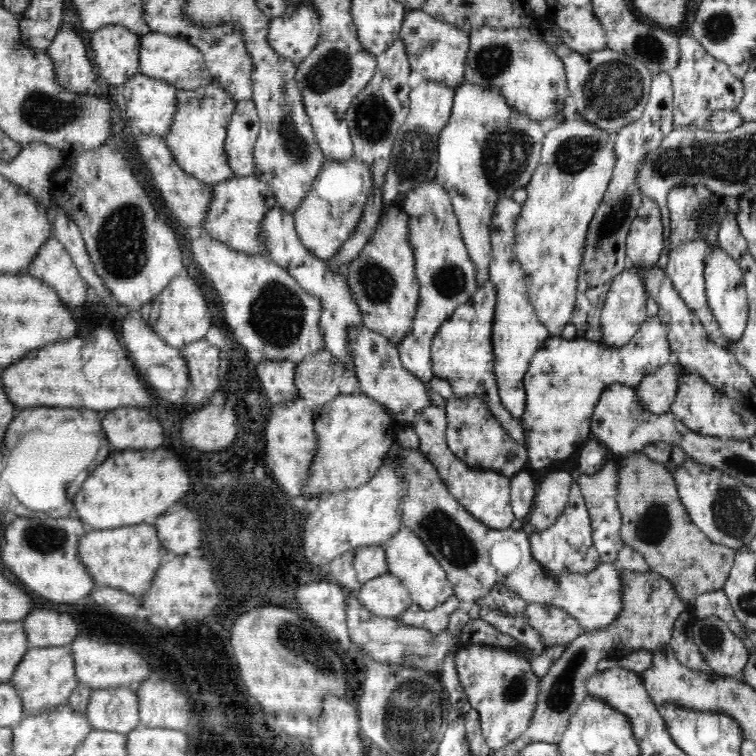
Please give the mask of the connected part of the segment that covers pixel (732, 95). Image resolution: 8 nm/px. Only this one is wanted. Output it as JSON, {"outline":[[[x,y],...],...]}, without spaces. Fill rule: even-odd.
{"outline":[[[680,36],[677,38],[676,53],[678,60],[676,66],[670,71],[672,79],[672,122],[673,127],[695,127],[706,129],[714,111],[734,111],[743,97],[743,84],[735,74],[732,74],[729,66],[716,60],[707,53],[692,36]]]}

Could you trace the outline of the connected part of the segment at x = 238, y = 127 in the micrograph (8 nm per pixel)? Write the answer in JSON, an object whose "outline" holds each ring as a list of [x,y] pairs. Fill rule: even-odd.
{"outline":[[[253,100],[238,101],[224,141],[227,161],[236,177],[253,176],[253,152],[259,128]]]}

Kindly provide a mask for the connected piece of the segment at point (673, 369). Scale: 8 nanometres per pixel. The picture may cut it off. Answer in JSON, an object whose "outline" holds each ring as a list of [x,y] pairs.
{"outline":[[[666,362],[642,378],[636,386],[635,394],[641,406],[652,414],[666,414],[671,411],[676,393],[680,388],[680,376],[684,374],[684,367],[678,362]]]}

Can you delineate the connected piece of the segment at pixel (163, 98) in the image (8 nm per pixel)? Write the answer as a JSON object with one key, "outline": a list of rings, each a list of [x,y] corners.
{"outline":[[[139,72],[129,78],[120,91],[126,98],[127,123],[132,129],[154,137],[163,137],[167,133],[177,109],[177,88],[175,86]]]}

